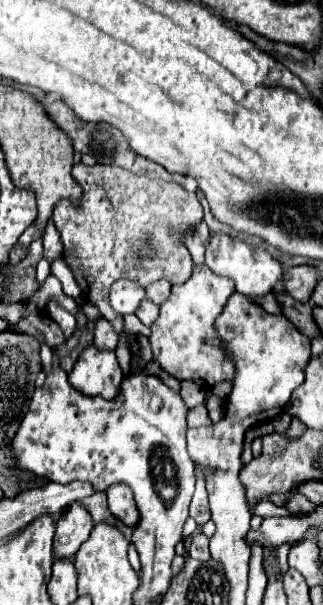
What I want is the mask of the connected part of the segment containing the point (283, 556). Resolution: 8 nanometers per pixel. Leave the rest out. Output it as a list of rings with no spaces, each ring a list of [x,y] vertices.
[[[282,544],[275,548],[275,559],[279,565],[280,573],[284,574],[288,569],[288,553],[293,544]]]

